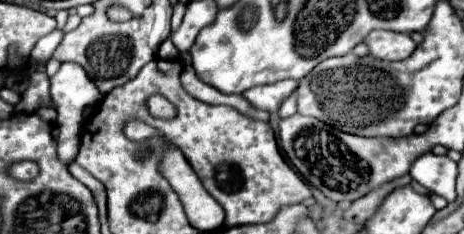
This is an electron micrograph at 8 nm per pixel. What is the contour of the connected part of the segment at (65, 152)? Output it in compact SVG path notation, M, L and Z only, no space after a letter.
M61 63L59 71L51 77L51 99L55 103L55 111L57 111L57 127L59 127L59 147L57 147L57 155L59 161L63 165L69 165L75 161L77 151L79 151L79 143L77 143L77 129L81 125L81 115L83 109L87 105L95 105L103 99L103 95L95 89L93 81L87 77L87 73L83 71L81 65L77 63Z

